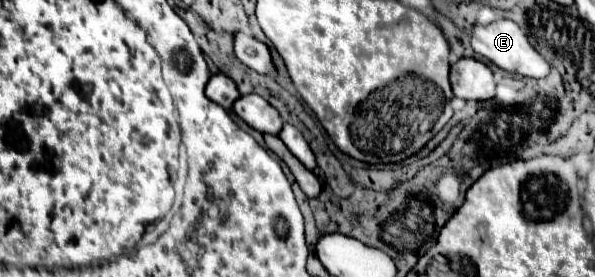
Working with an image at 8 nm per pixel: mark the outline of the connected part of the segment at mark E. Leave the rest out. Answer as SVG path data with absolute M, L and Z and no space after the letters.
M495 20L485 26L473 26L471 46L479 56L487 58L501 70L517 72L527 78L543 78L549 74L549 64L537 54L537 50L533 48L533 44L527 38L527 32L521 30L513 20Z

